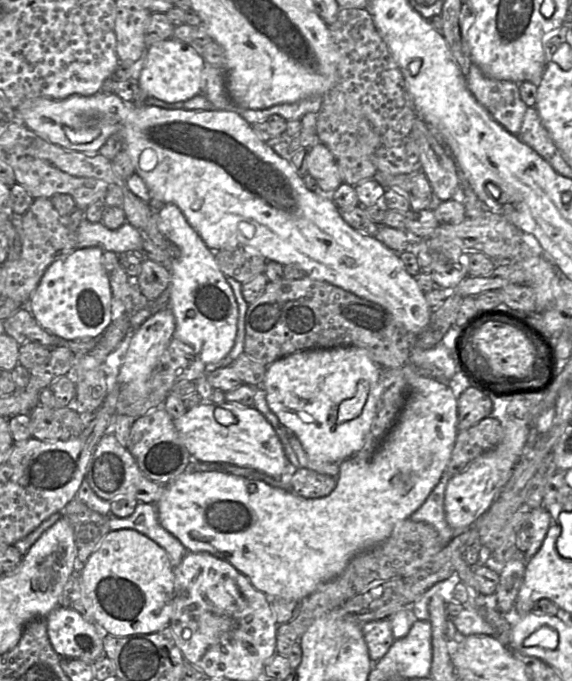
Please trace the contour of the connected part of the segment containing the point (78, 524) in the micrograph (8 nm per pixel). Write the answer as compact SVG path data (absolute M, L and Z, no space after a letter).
M76 497L61 511L61 517L69 520L74 531L76 556L84 564L110 530L109 515L89 509Z

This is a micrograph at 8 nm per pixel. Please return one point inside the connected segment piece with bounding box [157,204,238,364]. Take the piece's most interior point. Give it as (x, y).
(205, 309)

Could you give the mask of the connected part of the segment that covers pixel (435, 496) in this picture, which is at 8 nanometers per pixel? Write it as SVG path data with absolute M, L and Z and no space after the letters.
M445 470L425 502L410 516L413 521L426 522L434 527L444 543L449 543L454 537L454 531L446 521L444 509L445 490L450 479L451 476Z

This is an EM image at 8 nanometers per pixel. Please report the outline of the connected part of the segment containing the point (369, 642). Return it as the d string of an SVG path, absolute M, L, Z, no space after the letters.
M389 618L364 623L362 633L373 663L383 658L395 641Z

